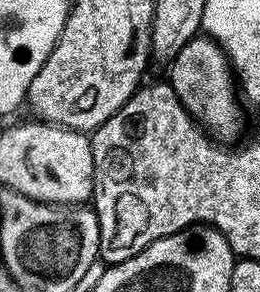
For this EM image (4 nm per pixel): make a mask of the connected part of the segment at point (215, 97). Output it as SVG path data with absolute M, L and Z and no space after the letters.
M198 34L187 42L187 46L183 46L183 50L179 50L169 70L168 83L173 85L179 102L183 102L183 106L193 115L193 119L218 141L236 141L233 139L241 132L243 104L239 99L235 73L225 56L225 51L208 36Z

